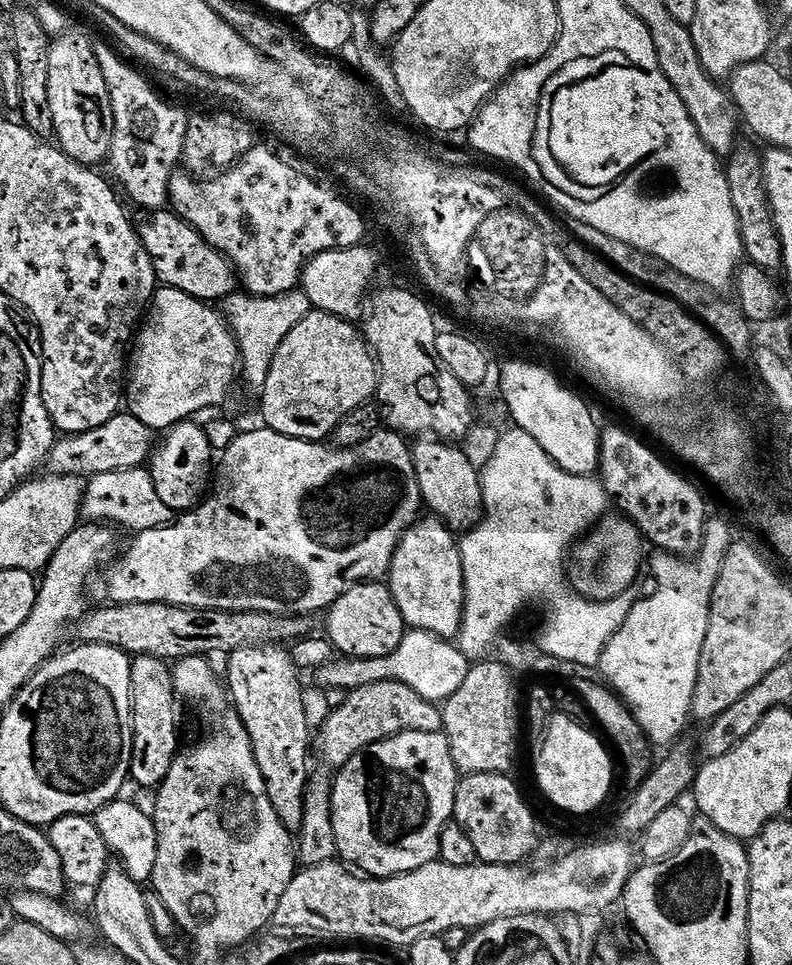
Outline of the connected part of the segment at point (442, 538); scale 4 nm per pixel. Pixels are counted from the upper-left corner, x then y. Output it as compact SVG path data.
M437 517L417 519L404 532L392 556L386 582L405 627L428 632L445 642L457 639L466 617L463 564L459 548L455 533Z

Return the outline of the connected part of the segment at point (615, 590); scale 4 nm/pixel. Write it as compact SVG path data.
M605 515L587 533L586 539L583 541L585 544L581 543L575 549L575 552L577 551L576 560L571 561L573 568L571 587L582 590L585 597L593 596L596 600L608 600L611 596L626 591L635 582L636 575L640 572L640 563L644 560L646 541L640 529L623 515L612 515Z

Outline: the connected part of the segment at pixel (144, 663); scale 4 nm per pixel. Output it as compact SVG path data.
M149 653L137 655L131 670L133 698L133 728L131 770L129 777L146 790L157 789L166 779L178 752L176 730L176 694L173 671L165 659Z

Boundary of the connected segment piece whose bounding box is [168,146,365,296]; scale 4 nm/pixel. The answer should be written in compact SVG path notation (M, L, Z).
M253 146L235 166L221 171L218 176L211 178L193 178L187 171L177 171L173 176L170 186L168 187L168 195L170 197L171 207L174 209L177 216L184 217L193 228L199 232L201 238L208 243L209 246L215 248L218 252L232 252L232 256L236 256L235 262L232 263L232 267L240 264L238 268L244 268L243 276L239 277L239 283L243 283L248 280L248 284L252 284L252 288L256 288L253 293L254 296L259 296L261 292L276 292L280 296L280 288L287 288L288 284L298 284L298 276L296 273L292 273L292 267L295 266L299 260L307 261L309 258L317 256L318 253L324 251L330 251L332 249L344 249L352 248L359 245L365 238L364 236L364 216L351 204L348 200L343 200L336 192L331 192L328 188L323 188L316 180L311 180L304 172L299 172L292 164L287 164L280 156L275 156L268 148L259 148L259 146Z

